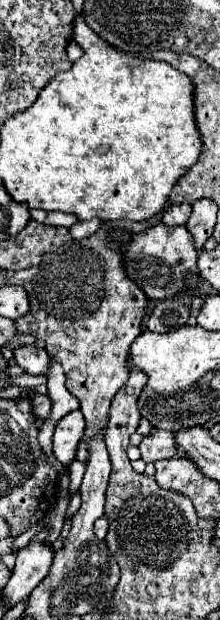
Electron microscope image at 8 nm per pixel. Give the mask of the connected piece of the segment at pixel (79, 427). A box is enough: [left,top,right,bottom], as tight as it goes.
[53,410,85,466]

